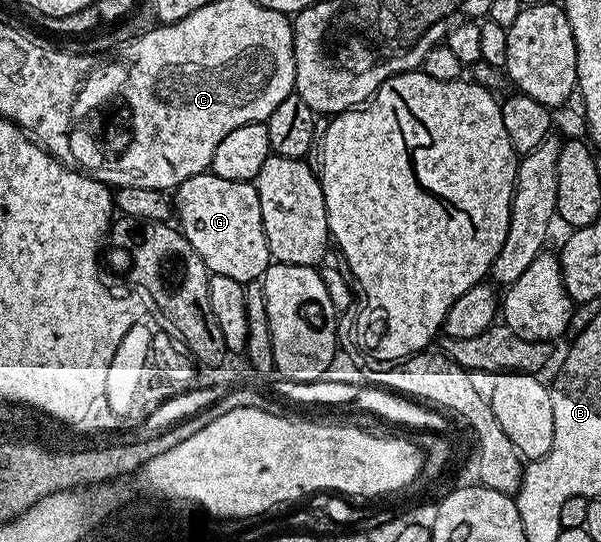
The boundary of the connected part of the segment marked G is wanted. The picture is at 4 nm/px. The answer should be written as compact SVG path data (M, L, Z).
M212 172L196 174L191 176L191 180L183 180L183 184L177 187L175 191L175 218L179 223L179 229L184 234L185 239L191 244L191 248L195 248L195 252L203 260L203 264L209 269L210 274L218 274L219 276L231 276L231 280L239 280L242 284L247 282L256 282L264 275L265 270L271 264L269 256L269 245L267 244L267 236L263 232L263 208L259 208L259 192L253 182L240 182L239 180L223 180L223 176L215 176Z

